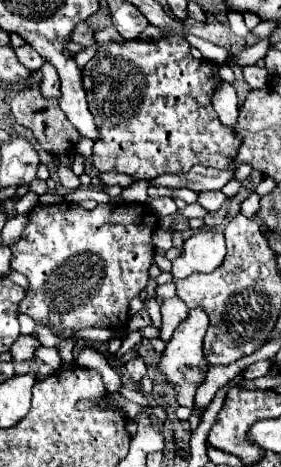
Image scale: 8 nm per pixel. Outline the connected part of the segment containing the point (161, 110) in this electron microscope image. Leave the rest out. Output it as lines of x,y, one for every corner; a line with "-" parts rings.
162,36
156,42
142,42
142,40
128,40
124,44
102,44
98,54
84,66
82,70
82,82
86,88
86,96
88,96
88,108
96,120
96,130
100,132
100,140
94,142
92,148
92,164
98,172
120,172
120,174
128,174
134,180
140,178
156,178
160,174
186,174
194,164
202,164
202,166
212,166
212,168
226,168
228,166
228,156
232,156
232,152
236,152
236,144
240,144
240,140
236,140
236,130
230,126
224,126
216,114
216,110
212,108
212,96
216,94
216,90
222,84
222,78
218,74
218,64
210,62
206,58
196,60
190,54
190,44
182,38
182,36

